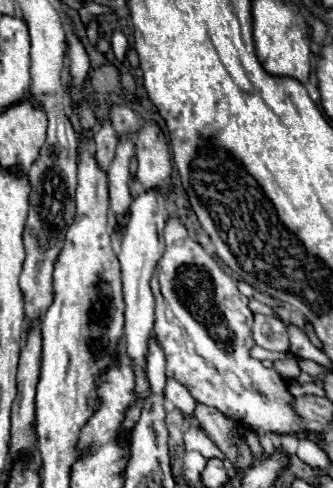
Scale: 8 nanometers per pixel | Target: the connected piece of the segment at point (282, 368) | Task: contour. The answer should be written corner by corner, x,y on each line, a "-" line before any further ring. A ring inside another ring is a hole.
287,356
287,358
283,358
283,360
275,360
275,362
273,362
273,368
275,368
275,372
277,372
283,380
287,380
287,382
295,380
295,378
301,374
301,370
299,370
299,366
297,366
297,356

